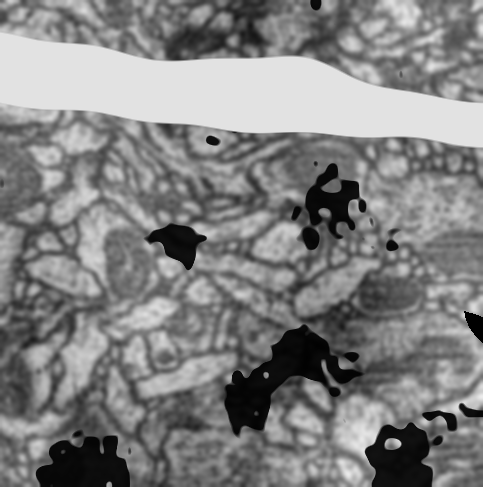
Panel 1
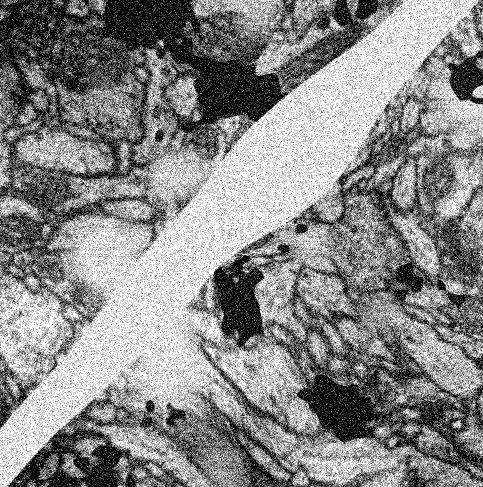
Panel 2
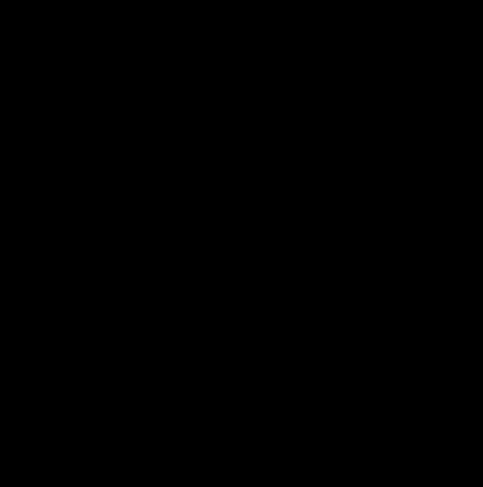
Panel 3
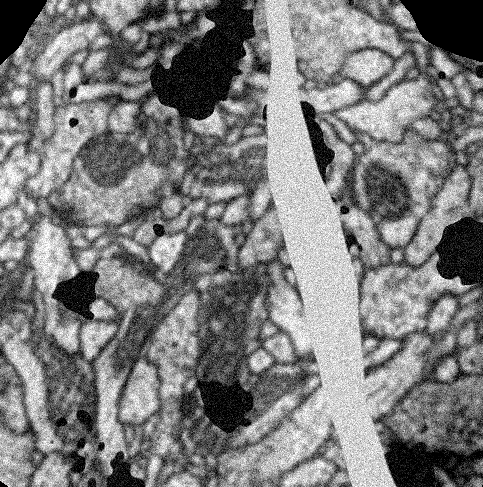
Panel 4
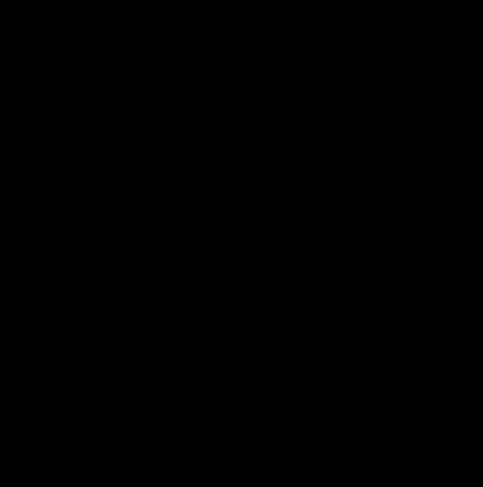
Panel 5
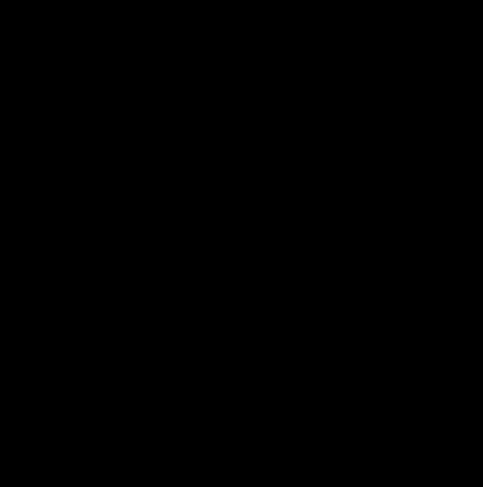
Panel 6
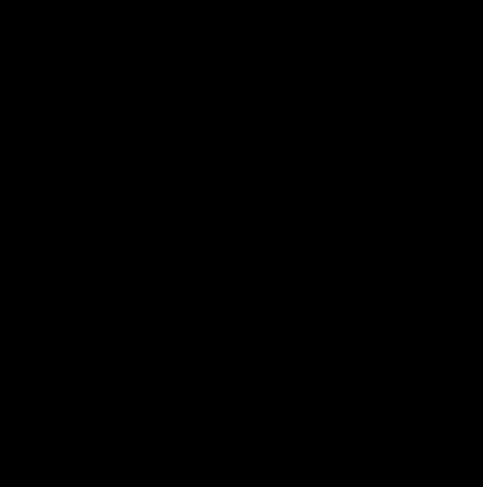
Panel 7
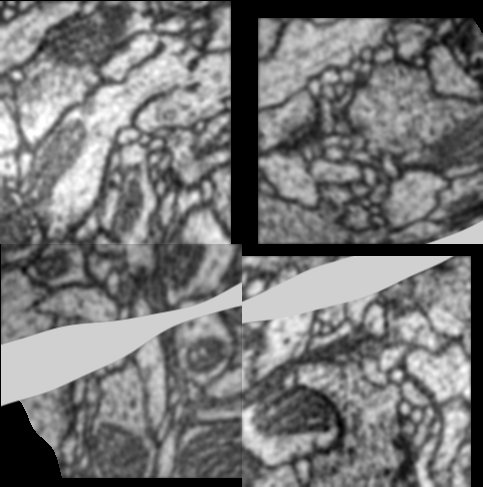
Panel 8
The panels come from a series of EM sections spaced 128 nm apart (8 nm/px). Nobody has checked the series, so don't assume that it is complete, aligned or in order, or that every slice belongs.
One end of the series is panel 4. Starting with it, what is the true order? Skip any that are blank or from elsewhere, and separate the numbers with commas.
4, 2, 8, 1

